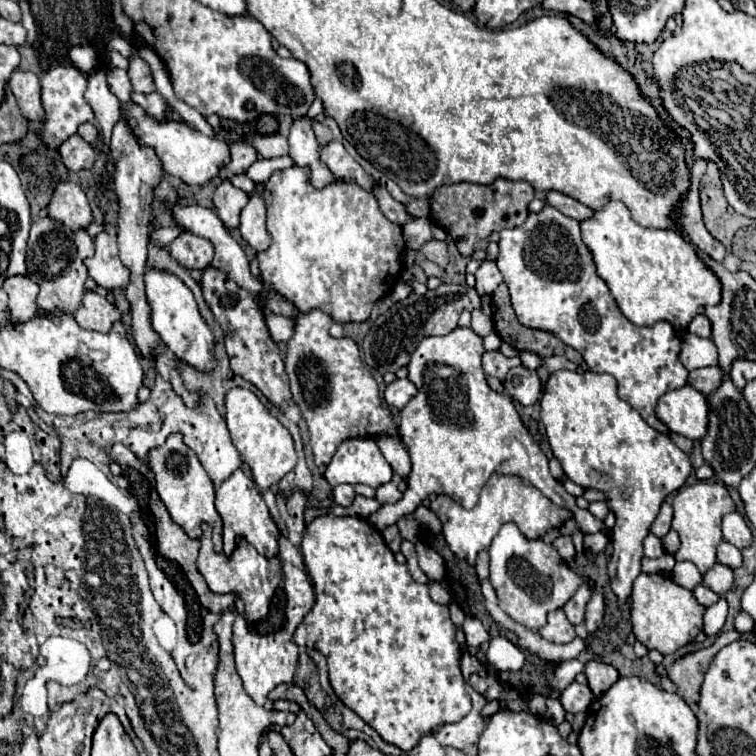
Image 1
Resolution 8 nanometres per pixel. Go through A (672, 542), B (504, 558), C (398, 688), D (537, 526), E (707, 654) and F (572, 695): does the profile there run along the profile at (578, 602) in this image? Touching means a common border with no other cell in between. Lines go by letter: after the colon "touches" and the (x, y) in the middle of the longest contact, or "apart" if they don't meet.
A: apart
B: touches (572, 595)
C: apart
D: apart
E: apart
F: apart

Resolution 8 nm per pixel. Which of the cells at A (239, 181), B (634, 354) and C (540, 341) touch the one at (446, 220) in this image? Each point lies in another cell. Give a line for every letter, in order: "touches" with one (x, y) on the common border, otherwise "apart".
A: apart
B: touches (512, 227)
C: apart

